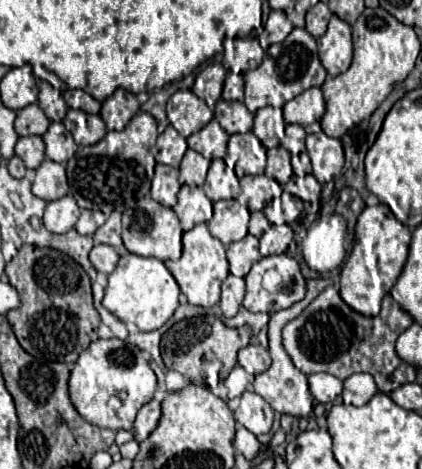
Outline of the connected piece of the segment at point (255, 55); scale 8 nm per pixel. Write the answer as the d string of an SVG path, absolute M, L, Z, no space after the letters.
M255 37L227 38L223 46L223 65L228 73L242 75L256 69L264 59L264 51Z

